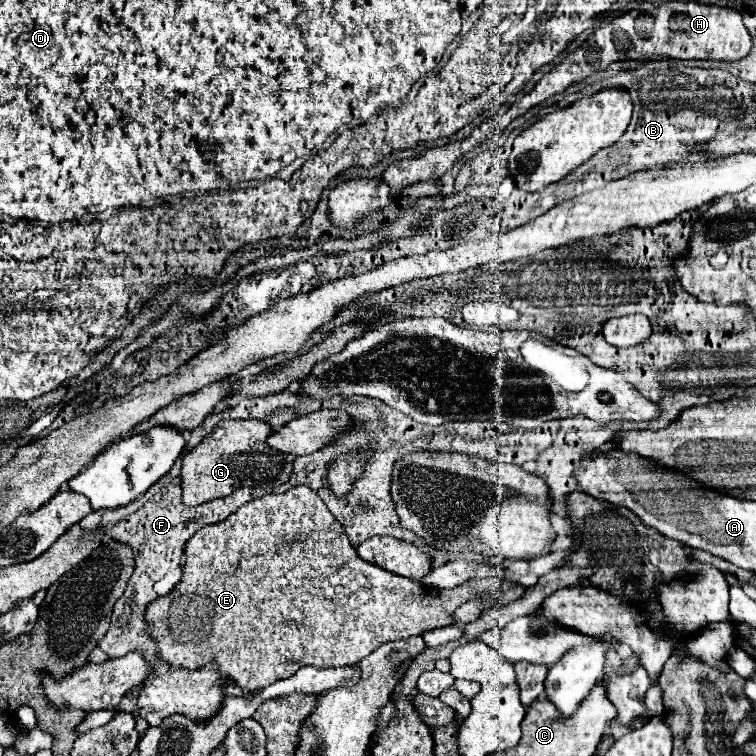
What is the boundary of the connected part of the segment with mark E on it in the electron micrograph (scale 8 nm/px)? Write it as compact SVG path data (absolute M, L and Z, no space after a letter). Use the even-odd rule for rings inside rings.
M299 484L283 494L267 494L251 500L227 520L195 532L185 544L181 580L169 594L147 604L143 616L147 620L147 632L155 640L159 660L171 668L185 670L215 664L223 680L239 684L245 692L255 692L293 676L301 666L351 666L383 642L449 626L453 610L477 592L501 592L507 602L523 594L521 586L513 586L501 578L471 580L469 584L453 590L427 588L361 560L343 526L333 518L323 500L311 488Z

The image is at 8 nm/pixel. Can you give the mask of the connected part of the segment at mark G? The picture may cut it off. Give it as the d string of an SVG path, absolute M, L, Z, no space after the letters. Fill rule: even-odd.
M221 420L213 432L199 442L199 446L181 456L179 478L183 504L199 506L215 498L225 498L243 486L261 486L265 492L277 492L277 488L289 480L293 460L265 444L269 434L271 426L259 420Z

